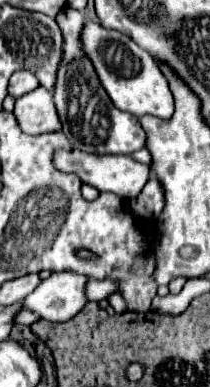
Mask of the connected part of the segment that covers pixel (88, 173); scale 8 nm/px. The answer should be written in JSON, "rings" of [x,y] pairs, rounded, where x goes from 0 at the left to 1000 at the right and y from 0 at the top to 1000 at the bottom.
{"rings":[[[290,390],[262,406],[262,426],[271,437],[310,442],[310,447],[367,447],[376,463],[414,478],[443,478],[471,494],[538,494],[548,504],[586,509],[586,514],[633,514],[671,499],[671,488],[690,483],[690,473],[710,468],[710,432],[643,416],[633,406],[595,401],[595,406],[462,406],[433,395],[386,395],[386,390]]]}

